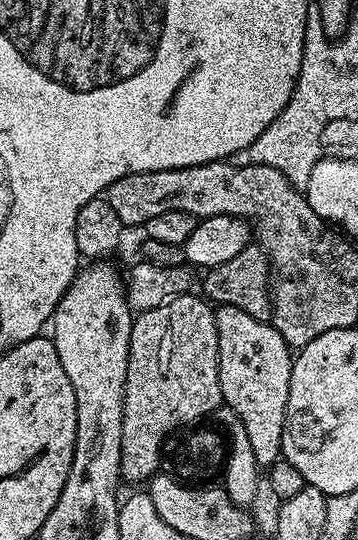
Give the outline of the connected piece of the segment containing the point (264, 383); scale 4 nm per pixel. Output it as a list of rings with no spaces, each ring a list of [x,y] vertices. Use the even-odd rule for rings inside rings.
[[[234,304],[220,305],[214,311],[213,317],[217,327],[217,369],[224,407],[234,412],[243,422],[243,430],[247,430],[247,438],[251,442],[251,450],[255,455],[259,458],[280,457],[287,418],[287,398],[291,390],[294,353],[289,343],[283,339],[272,323],[259,318],[251,318],[251,314],[239,310]]]

